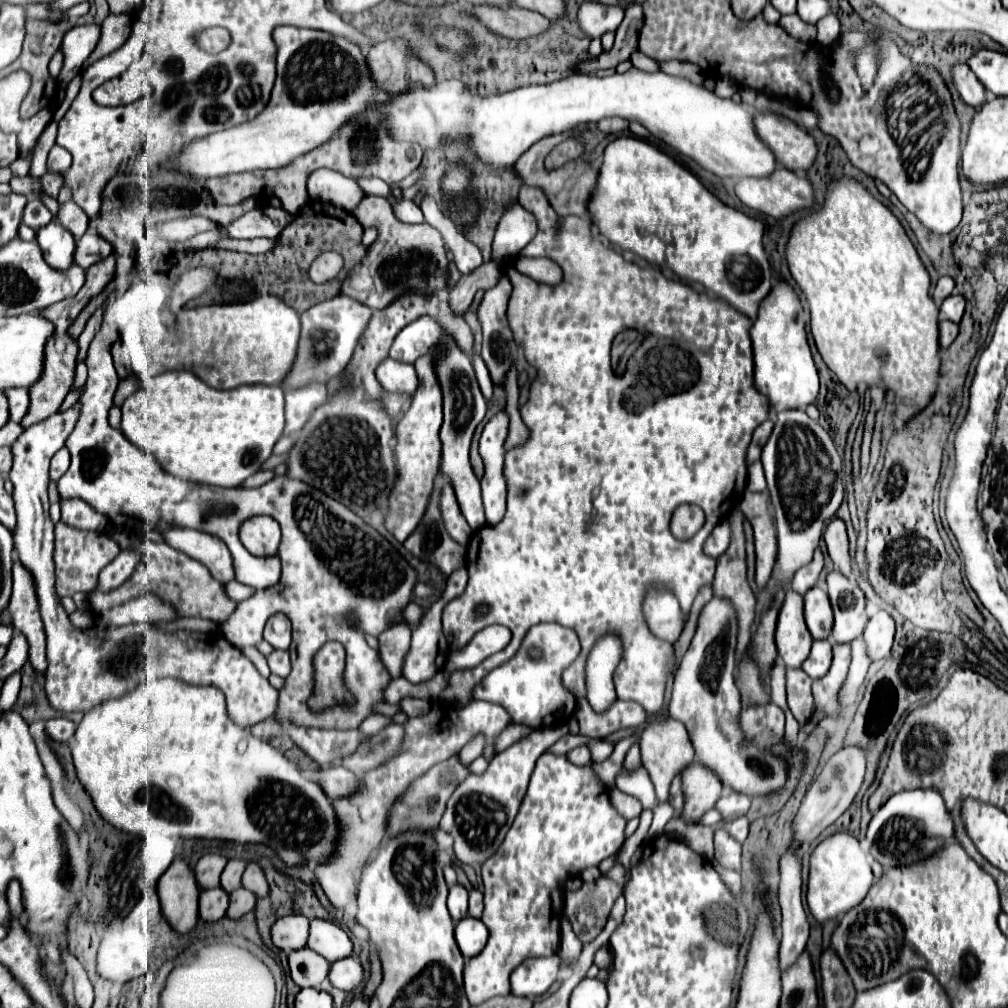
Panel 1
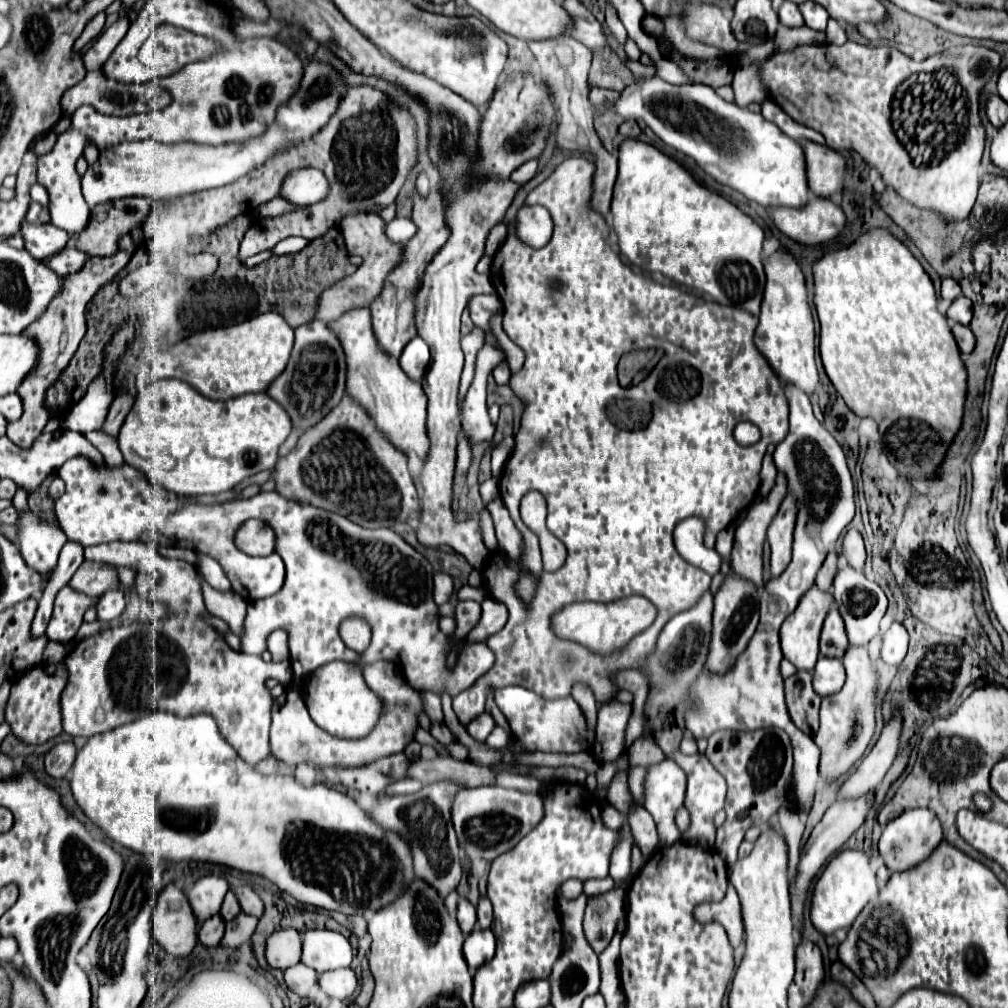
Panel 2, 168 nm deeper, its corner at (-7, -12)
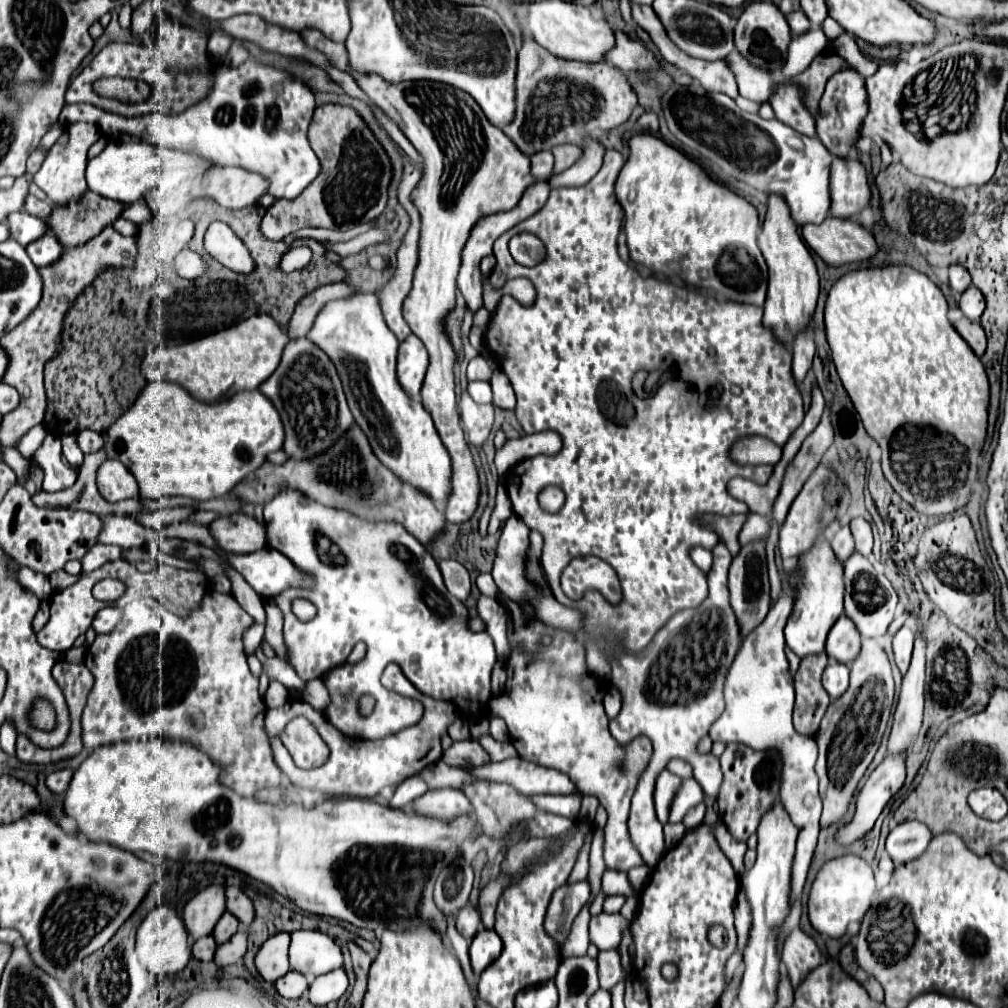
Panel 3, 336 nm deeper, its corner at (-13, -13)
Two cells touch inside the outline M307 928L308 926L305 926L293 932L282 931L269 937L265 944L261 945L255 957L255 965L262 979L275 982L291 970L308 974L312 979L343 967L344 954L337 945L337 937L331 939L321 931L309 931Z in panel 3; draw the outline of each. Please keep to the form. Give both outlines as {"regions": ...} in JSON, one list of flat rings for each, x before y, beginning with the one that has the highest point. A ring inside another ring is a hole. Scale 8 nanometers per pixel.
{"regions":[[[308,926,301,930,290,932,289,962,292,970,308,974,312,979,329,971,334,971,343,967,344,957,341,947,337,945,337,937,329,937,321,931,309,931]],[[282,931,269,937,255,957,255,965,262,979,278,981,292,970,289,962,290,932]]]}

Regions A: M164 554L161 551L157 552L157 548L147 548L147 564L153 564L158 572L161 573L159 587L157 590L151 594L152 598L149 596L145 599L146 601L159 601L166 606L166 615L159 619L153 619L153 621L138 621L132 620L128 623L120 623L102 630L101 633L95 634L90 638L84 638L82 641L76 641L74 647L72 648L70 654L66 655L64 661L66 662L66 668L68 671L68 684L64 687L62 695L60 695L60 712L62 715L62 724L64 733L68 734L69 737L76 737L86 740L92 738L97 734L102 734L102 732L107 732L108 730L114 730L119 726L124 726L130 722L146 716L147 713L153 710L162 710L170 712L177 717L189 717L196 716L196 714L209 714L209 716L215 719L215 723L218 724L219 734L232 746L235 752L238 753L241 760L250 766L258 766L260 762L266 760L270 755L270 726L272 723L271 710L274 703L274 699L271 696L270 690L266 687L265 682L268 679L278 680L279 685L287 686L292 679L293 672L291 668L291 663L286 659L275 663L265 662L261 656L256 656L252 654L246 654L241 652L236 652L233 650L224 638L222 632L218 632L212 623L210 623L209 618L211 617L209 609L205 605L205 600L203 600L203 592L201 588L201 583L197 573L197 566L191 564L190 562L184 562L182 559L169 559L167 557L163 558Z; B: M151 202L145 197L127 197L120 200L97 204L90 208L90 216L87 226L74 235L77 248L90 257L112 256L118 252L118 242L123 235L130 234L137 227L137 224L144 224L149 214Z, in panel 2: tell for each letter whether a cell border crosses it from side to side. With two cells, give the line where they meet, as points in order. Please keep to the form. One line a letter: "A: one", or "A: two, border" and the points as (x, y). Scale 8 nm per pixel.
A: one
B: one

